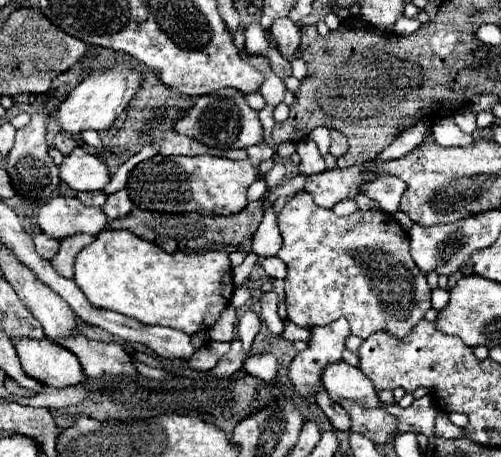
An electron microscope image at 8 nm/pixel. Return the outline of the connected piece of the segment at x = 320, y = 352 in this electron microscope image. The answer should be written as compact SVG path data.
M337 319L333 321L331 325L325 325L325 327L311 327L311 339L307 341L307 349L305 351L299 351L295 355L295 359L289 363L289 381L293 383L297 395L301 395L303 399L307 397L315 397L319 391L323 391L323 381L321 381L321 375L323 375L323 369L331 363L337 363L337 361L343 361L343 351L345 351L345 339L351 335L349 331L349 323L347 319Z

